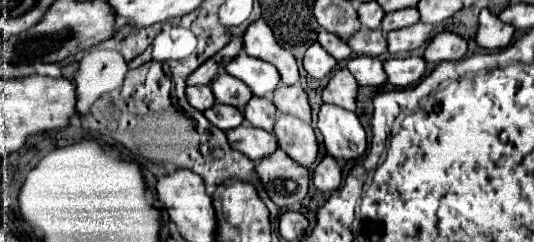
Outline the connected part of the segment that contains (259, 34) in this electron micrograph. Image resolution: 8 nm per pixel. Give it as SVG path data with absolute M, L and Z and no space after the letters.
M256 20L248 26L248 30L244 34L244 50L248 56L274 64L280 72L282 84L298 82L296 58L276 42L270 26L264 20Z

